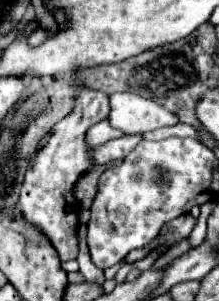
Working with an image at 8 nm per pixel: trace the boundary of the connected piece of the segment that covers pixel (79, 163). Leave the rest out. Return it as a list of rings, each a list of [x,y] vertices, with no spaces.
[[[75,82],[75,108],[53,126],[53,130],[41,140],[41,146],[33,160],[29,162],[29,170],[25,172],[21,196],[17,202],[17,208],[23,216],[23,220],[37,230],[41,230],[57,250],[61,262],[77,258],[77,206],[73,204],[73,186],[79,180],[79,176],[87,170],[89,158],[93,158],[97,164],[111,164],[115,160],[125,158],[135,146],[142,140],[141,135],[125,135],[99,146],[97,150],[89,150],[85,146],[85,130],[93,126],[93,122],[99,122],[109,114],[109,98],[93,88],[81,86]]]

